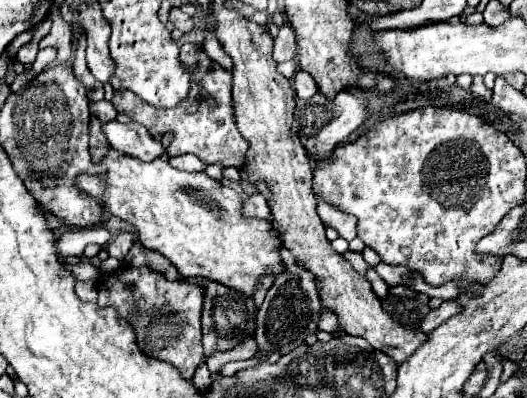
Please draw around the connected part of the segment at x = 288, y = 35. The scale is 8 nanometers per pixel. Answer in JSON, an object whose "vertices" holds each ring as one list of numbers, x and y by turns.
{"vertices":[[283,26,279,28,279,34,275,38,275,50,273,50,273,58,277,62,285,62,291,60,295,56,297,50,297,40,295,40,295,32,291,26]]}

